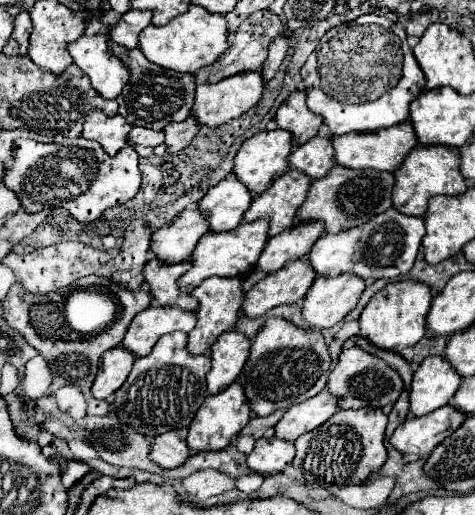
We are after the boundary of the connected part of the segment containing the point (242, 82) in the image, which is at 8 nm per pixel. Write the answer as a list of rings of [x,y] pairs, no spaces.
[[[245,72],[241,76],[229,76],[225,80],[221,80],[221,84],[201,84],[195,90],[195,102],[191,108],[191,116],[197,120],[197,124],[201,126],[209,126],[209,128],[217,128],[233,118],[243,116],[249,108],[253,108],[261,94],[263,94],[263,82],[259,72]]]

